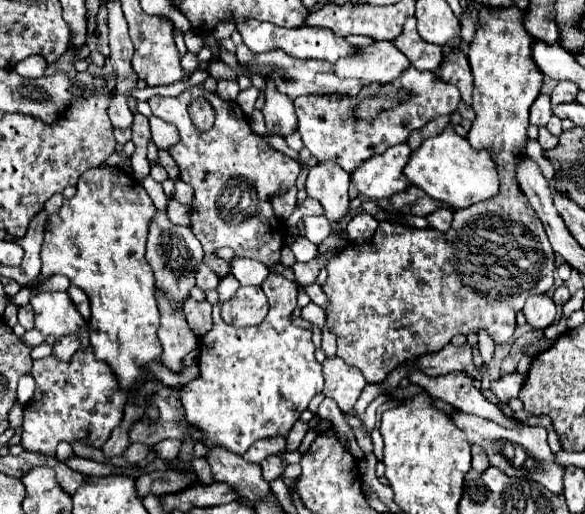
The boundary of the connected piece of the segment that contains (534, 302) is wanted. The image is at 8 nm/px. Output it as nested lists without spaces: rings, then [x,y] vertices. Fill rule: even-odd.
[[[531,295],[523,307],[527,323],[533,329],[545,329],[555,321],[555,303],[549,295]]]

